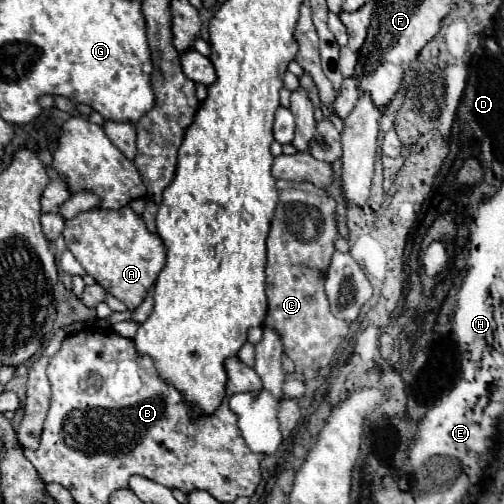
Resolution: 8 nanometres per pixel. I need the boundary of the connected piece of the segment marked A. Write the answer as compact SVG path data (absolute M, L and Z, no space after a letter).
M129 207L123 211L83 211L65 221L63 237L67 249L83 265L83 269L109 293L121 299L129 309L141 305L147 289L157 279L165 263L165 247L159 235L149 233L139 215Z

